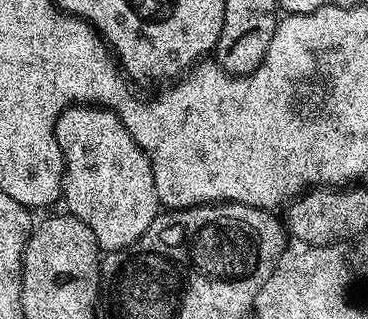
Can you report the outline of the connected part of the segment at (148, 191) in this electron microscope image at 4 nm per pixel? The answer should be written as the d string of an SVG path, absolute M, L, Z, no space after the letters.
M71 105L56 119L54 134L64 166L61 200L66 201L70 216L88 223L99 250L123 249L136 243L158 217L160 202L152 163L136 139L128 135L121 119L96 105Z

